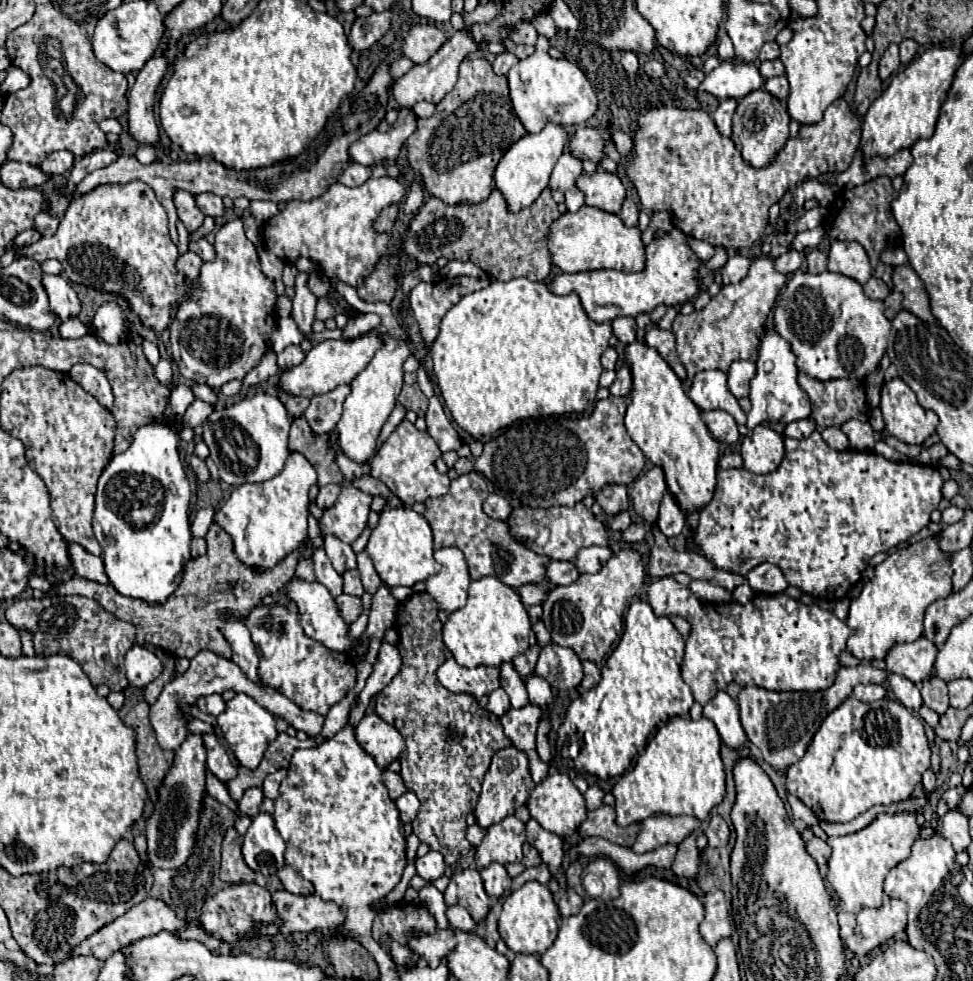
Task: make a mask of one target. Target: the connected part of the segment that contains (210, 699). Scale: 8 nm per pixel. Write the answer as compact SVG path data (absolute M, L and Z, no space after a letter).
M207 695L207 697L199 697L195 701L195 705L199 707L199 711L203 713L209 713L209 715L219 715L225 711L225 703L221 699L221 695Z

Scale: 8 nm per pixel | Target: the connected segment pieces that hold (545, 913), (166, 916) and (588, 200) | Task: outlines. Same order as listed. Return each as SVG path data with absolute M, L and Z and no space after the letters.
M527 881L523 887L513 891L505 903L503 911L499 915L499 933L507 947L515 953L545 953L557 939L559 931L559 909L553 899L553 893L547 889L547 885L541 885L539 881Z
M145 899L141 905L135 905L133 909L129 909L125 915L121 915L117 921L105 925L105 929L99 929L93 937L87 937L79 947L77 947L77 955L91 955L99 961L107 961L117 949L135 943L143 937L151 937L157 935L159 931L179 931L183 925L187 925L187 921L183 917L179 917L171 905L167 905L163 899Z
M597 169L595 173L581 173L575 181L577 189L585 195L585 205L599 207L609 213L619 213L625 199L625 187L615 173Z

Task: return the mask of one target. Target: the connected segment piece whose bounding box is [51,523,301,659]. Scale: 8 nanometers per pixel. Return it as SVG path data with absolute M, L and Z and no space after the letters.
M217 523L211 525L209 533L205 535L205 541L207 541L207 553L203 557L191 559L189 565L185 565L183 579L173 597L169 597L165 605L145 605L145 601L133 601L131 597L121 597L113 589L113 585L99 585L95 581L87 581L77 575L57 585L51 591L59 595L85 595L89 599L99 601L107 613L137 627L139 645L143 645L143 641L153 643L155 647L161 647L163 651L175 657L187 657L187 659L193 659L203 649L209 649L225 659L231 659L229 643L221 637L217 629L217 625L221 625L221 613L233 613L245 617L255 605L261 603L265 595L271 595L277 589L281 589L287 581L293 579L301 549L293 551L289 557L285 557L285 561L281 561L281 565L269 571L255 571L237 561L233 551L233 539Z

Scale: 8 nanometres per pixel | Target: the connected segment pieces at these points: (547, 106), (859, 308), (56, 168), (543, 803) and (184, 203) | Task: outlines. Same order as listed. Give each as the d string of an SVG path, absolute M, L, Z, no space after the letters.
M539 35L537 39L537 45L535 45L535 53L527 59L521 59L517 61L509 73L507 73L507 79L509 79L509 91L511 91L511 103L513 103L513 111L515 115L521 119L523 127L527 129L527 133L539 133L547 123L561 123L561 125L579 125L579 123L585 123L597 109L597 95L595 95L595 89L593 85L589 83L589 79L585 77L585 73L571 61L567 59L551 59L547 49L549 49L549 41Z
M795 271L781 293L781 301L777 303L777 311L773 317L773 325L777 333L787 339L797 355L799 371L809 373L809 377L817 377L819 381L849 377L849 379L865 379L873 369L877 369L881 357L887 349L887 337L891 329L891 321L883 315L885 305L883 301L873 301L865 295L863 287L841 273L809 273L809 271Z
M55 151L41 163L41 169L47 175L63 175L71 167L73 167L73 155L69 151Z
M559 769L553 775L547 775L539 785L535 785L535 789L529 793L527 799L527 809L531 813L531 817L547 831L561 835L561 837L569 837L573 835L579 825L585 821L585 797L583 793L573 785L571 777L565 773L565 769Z
M177 189L173 193L173 201L175 201L175 207L177 207L177 215L181 219L181 223L187 227L189 233L197 231L201 225L203 225L203 219L205 215L199 211L199 207L195 205L195 197L189 193L189 191L183 191L183 189Z

